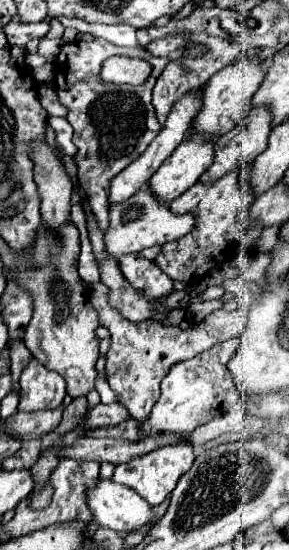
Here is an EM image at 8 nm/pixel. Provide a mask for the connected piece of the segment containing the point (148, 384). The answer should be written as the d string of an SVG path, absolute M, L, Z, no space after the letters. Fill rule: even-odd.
M104 283L94 285L90 291L90 303L98 311L100 325L108 327L110 339L112 339L108 361L106 361L106 375L108 375L112 391L118 395L118 401L128 409L130 417L140 419L140 421L148 417L154 403L158 401L160 381L168 375L172 365L192 359L198 353L210 349L212 345L220 341L240 337L240 333L244 331L246 317L240 311L224 311L224 309L212 311L198 325L190 329L182 329L176 325L164 325L160 321L132 323L108 303L108 293L110 289Z

